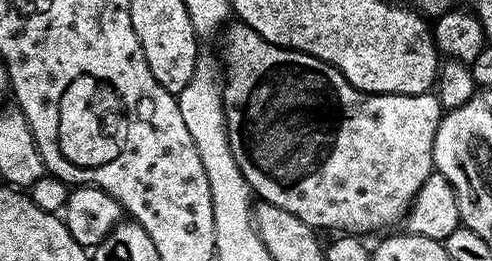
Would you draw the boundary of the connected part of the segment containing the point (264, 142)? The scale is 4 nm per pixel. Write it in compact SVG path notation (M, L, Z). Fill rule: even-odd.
M233 21L233 26L224 34L224 58L222 57L222 89L224 92L224 115L226 116L226 132L230 140L230 152L234 152L234 160L238 160L238 168L242 168L242 176L246 176L248 187L252 190L253 195L259 201L269 202L278 208L286 208L286 212L294 212L294 216L298 216L298 220L302 220L306 225L315 228L317 231L336 230L332 232L343 232L348 236L365 236L371 230L380 230L383 226L392 226L396 221L403 219L408 213L409 206L416 198L416 193L422 188L422 184L426 184L426 180L434 173L432 165L432 153L434 152L434 132L438 132L438 124L442 117L440 102L436 98L435 93L415 94L414 96L400 96L398 94L367 94L358 88L354 88L354 84L350 84L350 80L346 80L346 76L342 76L342 72L338 72L338 68L334 68L330 64L326 64L322 60L318 60L314 56L310 56L306 52L298 52L291 50L285 46L278 44L270 44L262 36L258 36L258 32L254 32L249 26L245 26L243 22Z

